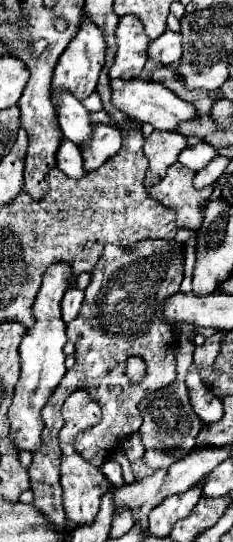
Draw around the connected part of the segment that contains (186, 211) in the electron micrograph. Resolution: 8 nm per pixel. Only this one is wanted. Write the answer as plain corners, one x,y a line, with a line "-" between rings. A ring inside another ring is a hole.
174,163
166,177
160,179
156,185
148,189
150,197
154,197
158,203
164,207
170,207
176,211
176,225
186,227
186,229
198,229
202,223
202,213
200,213
200,201
208,199
214,191
214,187
204,187
204,189
194,189
192,179
194,171
186,169
180,163

